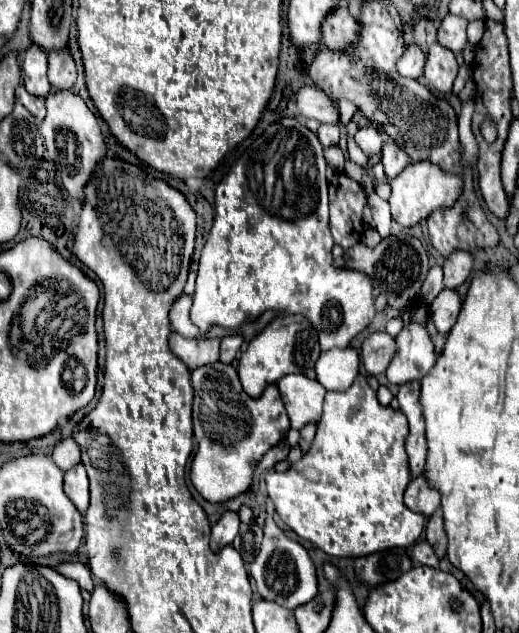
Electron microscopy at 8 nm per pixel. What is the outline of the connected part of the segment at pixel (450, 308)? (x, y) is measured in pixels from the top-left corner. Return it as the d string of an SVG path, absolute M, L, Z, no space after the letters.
M443 290L431 304L431 318L437 326L437 332L447 336L453 328L453 324L457 322L459 310L461 310L461 298L455 290Z

